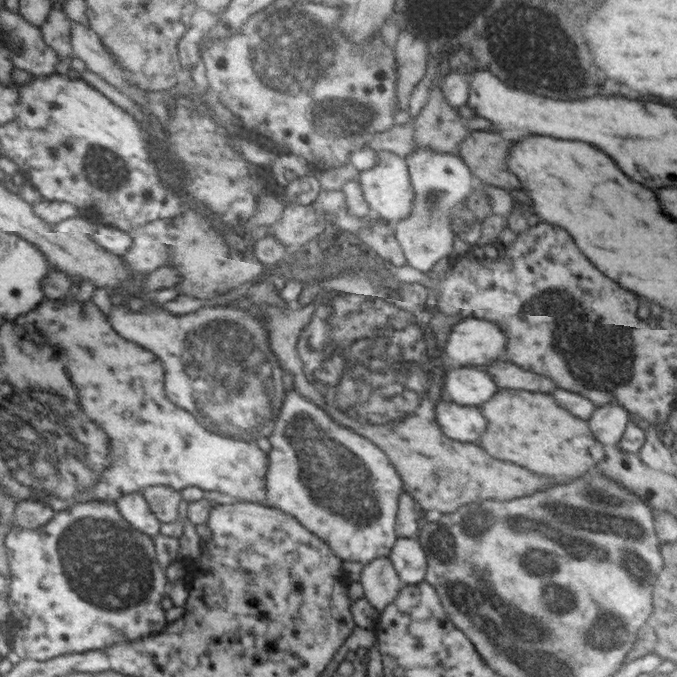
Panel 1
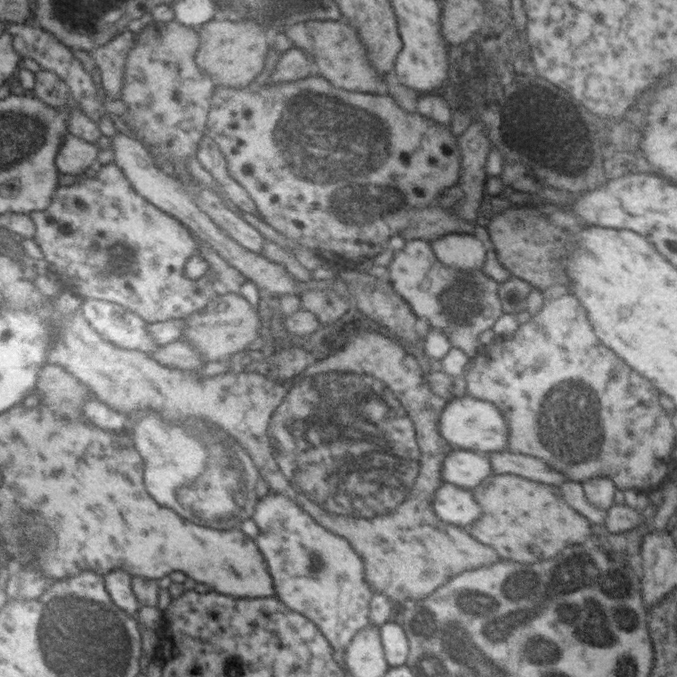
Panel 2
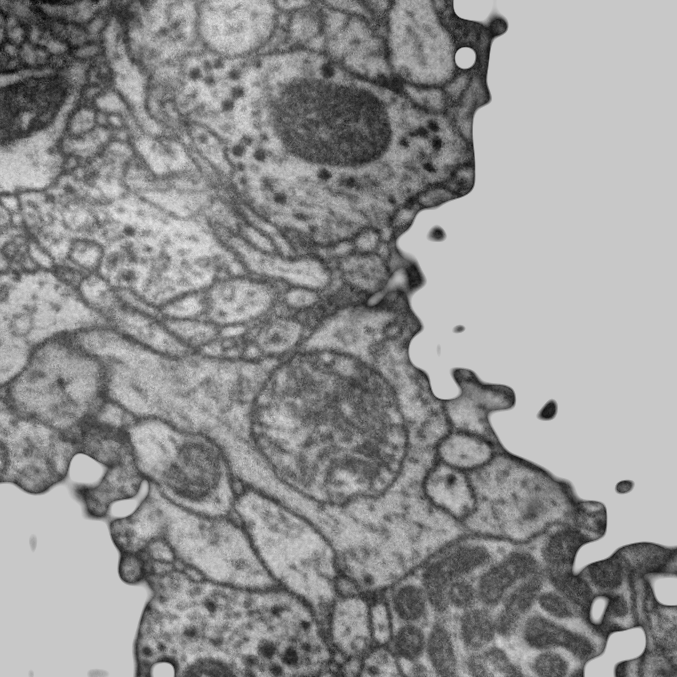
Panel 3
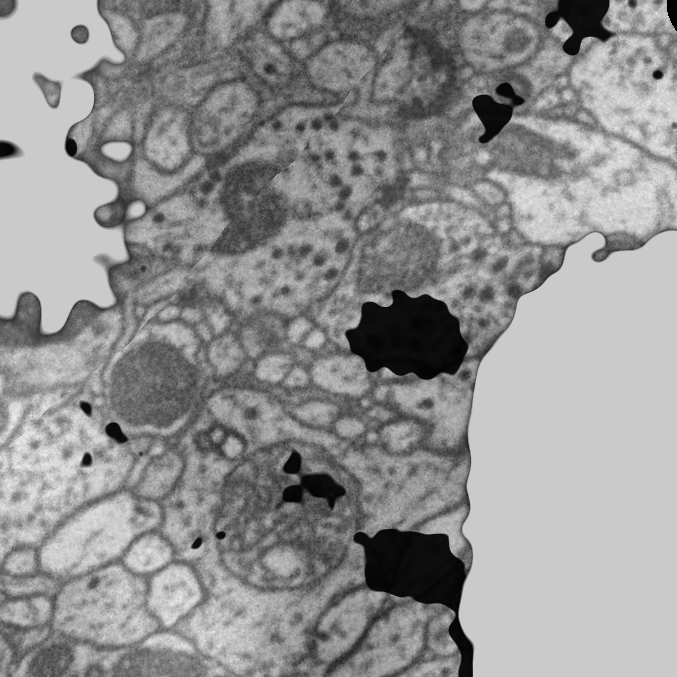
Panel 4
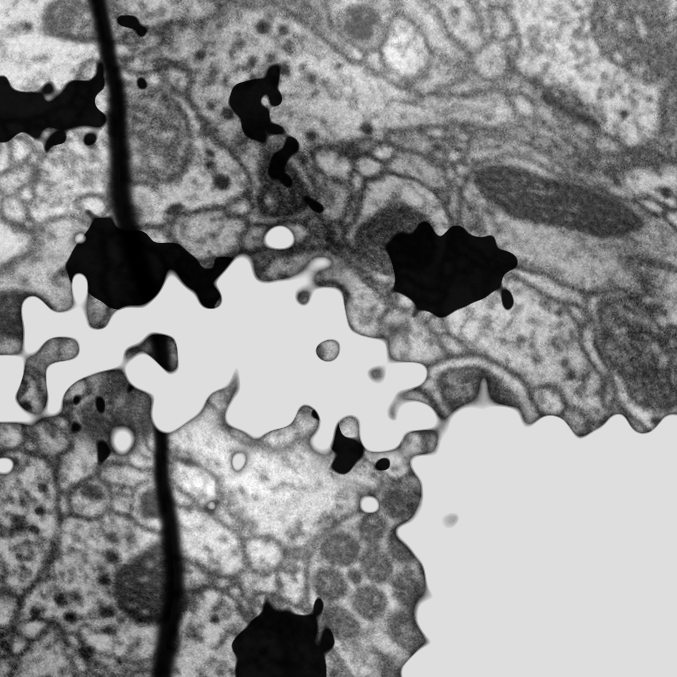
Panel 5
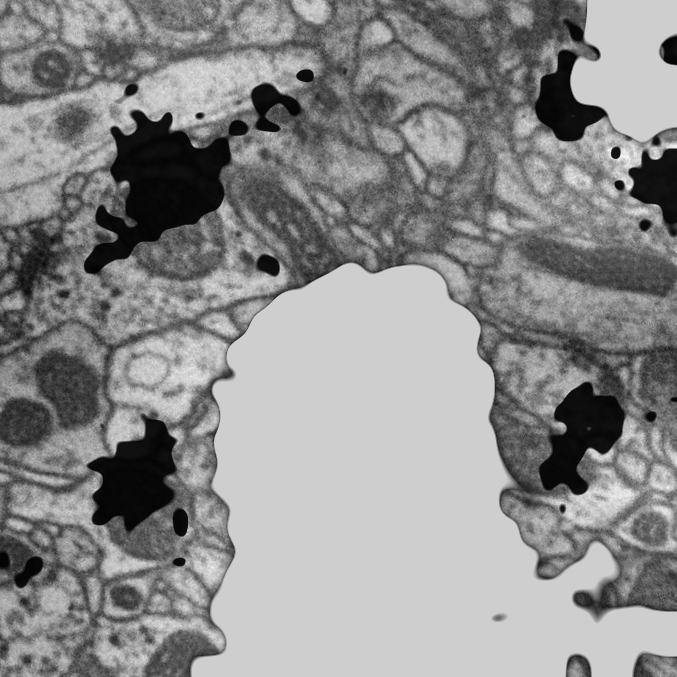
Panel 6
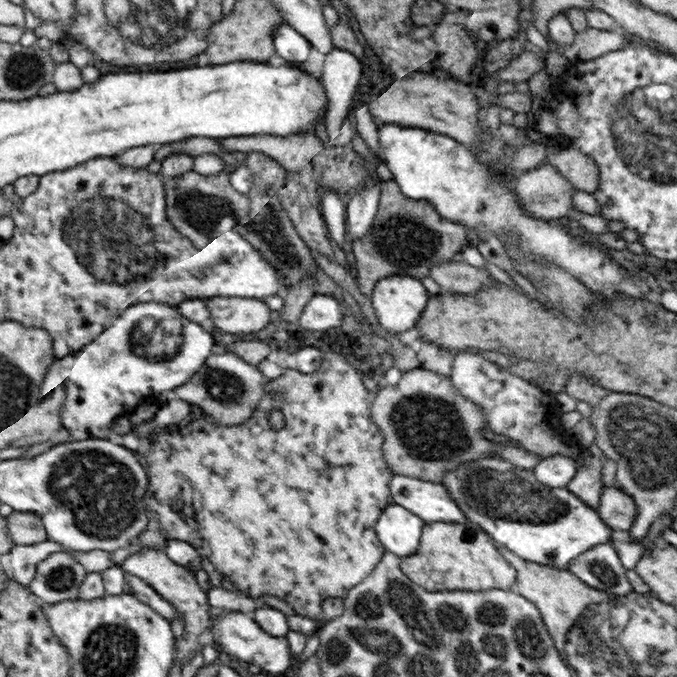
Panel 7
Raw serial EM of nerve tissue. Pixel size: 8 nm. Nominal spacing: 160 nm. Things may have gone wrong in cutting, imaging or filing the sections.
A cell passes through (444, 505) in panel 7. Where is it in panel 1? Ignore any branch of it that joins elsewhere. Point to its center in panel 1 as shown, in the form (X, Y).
(467, 386)

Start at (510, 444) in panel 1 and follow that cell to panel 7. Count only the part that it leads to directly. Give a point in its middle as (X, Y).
(453, 556)

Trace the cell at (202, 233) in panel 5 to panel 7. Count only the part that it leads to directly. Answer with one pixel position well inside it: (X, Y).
(232, 316)

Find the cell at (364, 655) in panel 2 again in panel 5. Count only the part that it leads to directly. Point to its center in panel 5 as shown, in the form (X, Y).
(264, 554)

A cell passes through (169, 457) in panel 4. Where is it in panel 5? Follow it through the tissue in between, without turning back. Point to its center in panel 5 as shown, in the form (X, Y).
(411, 345)

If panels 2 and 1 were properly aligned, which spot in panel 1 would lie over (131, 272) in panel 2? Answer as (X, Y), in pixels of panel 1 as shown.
(114, 182)

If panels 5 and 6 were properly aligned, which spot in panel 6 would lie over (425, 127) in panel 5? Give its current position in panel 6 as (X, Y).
(443, 195)

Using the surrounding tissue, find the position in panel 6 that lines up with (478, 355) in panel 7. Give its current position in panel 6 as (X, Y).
(520, 334)

